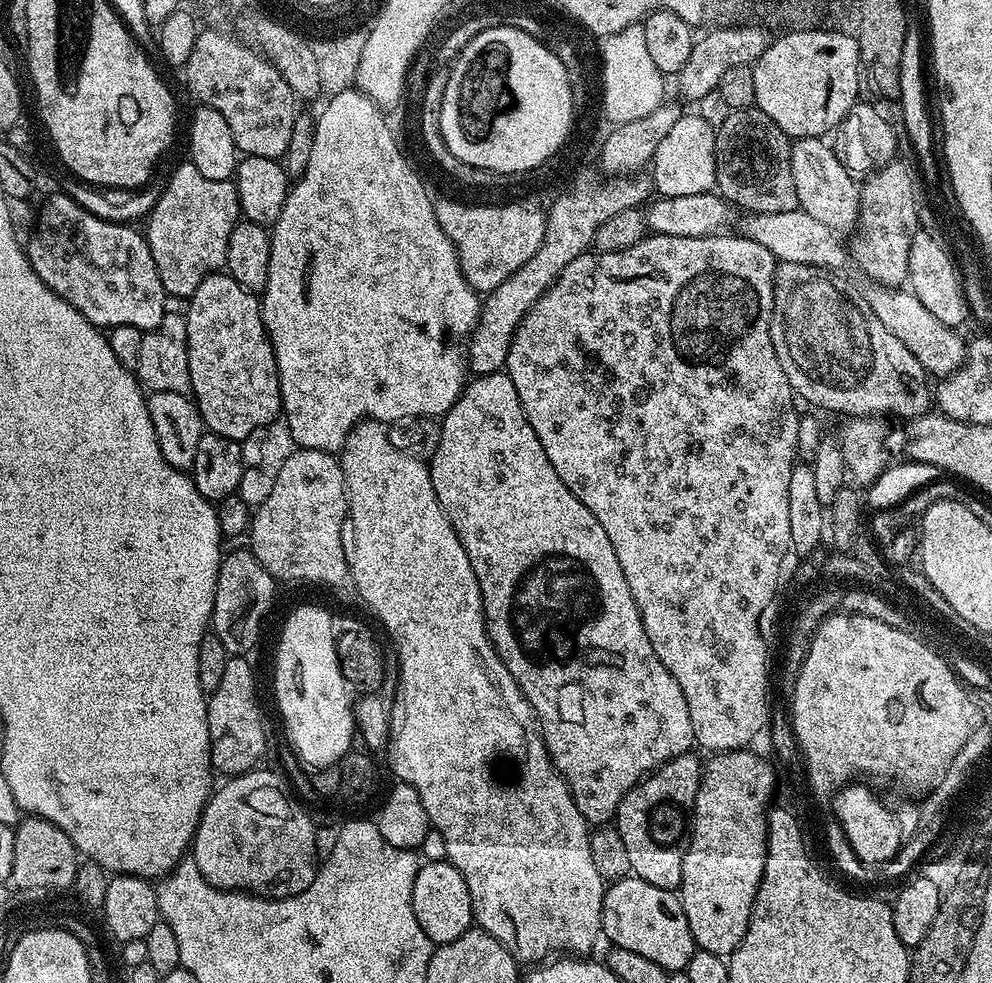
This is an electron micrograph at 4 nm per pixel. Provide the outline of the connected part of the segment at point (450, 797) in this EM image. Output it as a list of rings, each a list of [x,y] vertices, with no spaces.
[[[371,418],[360,421],[350,429],[338,459],[340,469],[344,471],[344,488],[348,492],[350,576],[356,582],[357,594],[363,607],[372,608],[371,615],[380,620],[386,632],[392,635],[391,643],[394,645],[394,652],[399,656],[399,679],[396,682],[395,700],[392,703],[390,739],[392,772],[396,775],[395,779],[418,790],[418,798],[422,798],[422,806],[426,806],[429,825],[436,828],[445,839],[448,863],[459,870],[470,890],[475,923],[480,926],[492,926],[488,924],[494,923],[496,916],[504,916],[499,935],[506,941],[517,961],[544,962],[557,954],[591,953],[588,951],[595,946],[596,939],[599,941],[602,936],[600,923],[606,881],[598,874],[594,858],[590,858],[590,825],[582,818],[578,806],[574,806],[574,798],[566,782],[552,766],[552,758],[548,755],[543,738],[540,737],[540,729],[532,715],[532,707],[526,697],[520,695],[518,682],[514,682],[510,670],[506,670],[502,658],[490,642],[488,628],[484,624],[484,607],[482,594],[478,590],[478,578],[474,578],[470,558],[466,558],[462,542],[458,542],[458,534],[454,534],[438,502],[438,494],[434,494],[428,464],[410,458],[410,454],[402,454],[402,450],[394,450],[394,446],[390,446],[385,425]]]

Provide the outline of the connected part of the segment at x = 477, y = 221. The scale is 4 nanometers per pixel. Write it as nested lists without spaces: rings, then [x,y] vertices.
[[[440,204],[440,224],[448,228],[448,236],[460,244],[464,269],[468,278],[472,280],[473,288],[484,294],[493,292],[514,270],[518,270],[526,262],[526,258],[534,258],[534,250],[542,246],[544,241],[544,225],[540,223],[540,216],[536,212],[520,212],[520,208],[504,208],[504,212],[488,212],[488,208],[456,208],[456,204]]]

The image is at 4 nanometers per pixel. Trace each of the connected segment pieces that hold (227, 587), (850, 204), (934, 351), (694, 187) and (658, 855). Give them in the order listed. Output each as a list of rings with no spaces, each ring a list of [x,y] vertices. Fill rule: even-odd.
[[[251,550],[232,552],[220,562],[220,573],[214,594],[211,631],[226,649],[245,649],[257,644],[264,607],[271,596],[271,584],[262,571],[262,562]]]
[[[797,137],[792,143],[790,166],[801,211],[822,222],[832,231],[843,234],[855,229],[860,216],[860,188],[849,174],[835,149],[821,137]]]
[[[868,286],[868,289],[863,289],[862,295],[870,306],[870,310],[874,310],[878,322],[882,322],[882,326],[886,326],[886,330],[890,330],[890,334],[894,334],[894,338],[898,338],[898,342],[902,342],[914,354],[927,375],[943,378],[961,367],[967,352],[965,337],[960,337],[961,333],[957,329],[938,322],[938,318],[934,318],[934,314],[930,314],[930,310],[926,310],[926,306],[922,306],[922,302],[918,302],[918,298],[911,290]]]
[[[682,114],[670,134],[658,142],[650,161],[650,179],[660,196],[702,194],[716,188],[716,129],[698,114]]]
[[[691,751],[683,752],[673,760],[667,760],[655,772],[649,772],[643,780],[639,780],[622,798],[614,817],[616,833],[626,845],[626,855],[630,858],[631,875],[650,882],[650,886],[658,886],[667,892],[676,892],[682,882],[682,862],[686,847],[686,825],[696,801],[696,791],[702,775],[702,760],[692,756]]]

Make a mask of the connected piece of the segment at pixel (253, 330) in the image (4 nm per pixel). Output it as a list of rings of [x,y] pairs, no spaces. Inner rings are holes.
[[[221,270],[212,273],[202,282],[202,286],[198,286],[198,290],[194,290],[194,294],[190,298],[189,312],[186,317],[186,334],[188,335],[188,361],[190,362],[190,382],[192,383],[191,395],[194,397],[195,406],[204,420],[204,427],[207,431],[216,432],[220,436],[243,442],[248,439],[251,432],[265,427],[281,415],[280,379],[276,369],[276,355],[272,349],[268,332],[264,329],[257,293],[249,292],[248,289],[243,288],[235,278],[228,275],[227,271]]]

